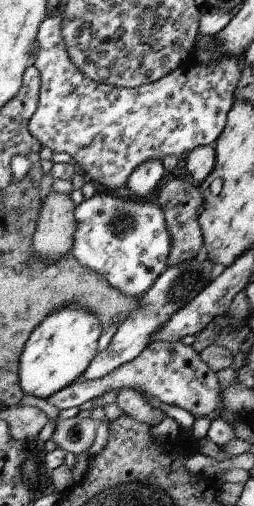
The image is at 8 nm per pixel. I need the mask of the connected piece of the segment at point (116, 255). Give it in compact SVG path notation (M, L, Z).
M99 189L91 198L84 199L74 209L76 230L73 234L71 253L85 267L103 276L107 283L124 294L140 297L151 284L167 269L167 258L171 240L166 228L163 208L148 199L139 199L128 193L110 193Z

